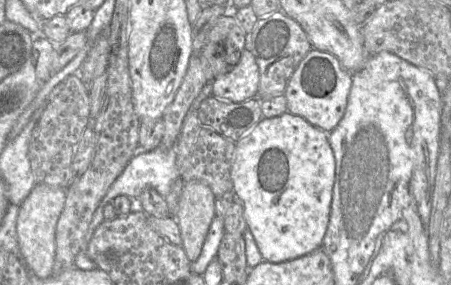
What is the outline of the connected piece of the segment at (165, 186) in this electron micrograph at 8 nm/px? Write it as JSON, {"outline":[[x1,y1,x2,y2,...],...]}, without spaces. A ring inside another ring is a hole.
{"outline":[[162,145,148,152,138,151,129,161,124,171,118,176,99,203,94,212,92,221,89,225,85,239,91,241,95,230,104,222,104,208,107,204,112,203,117,196,124,195,129,198,139,198,141,193,147,188,154,188,167,203,170,216,175,218,178,210,179,195,185,182,180,178,179,168,177,165,177,155,175,147,164,148]]}

